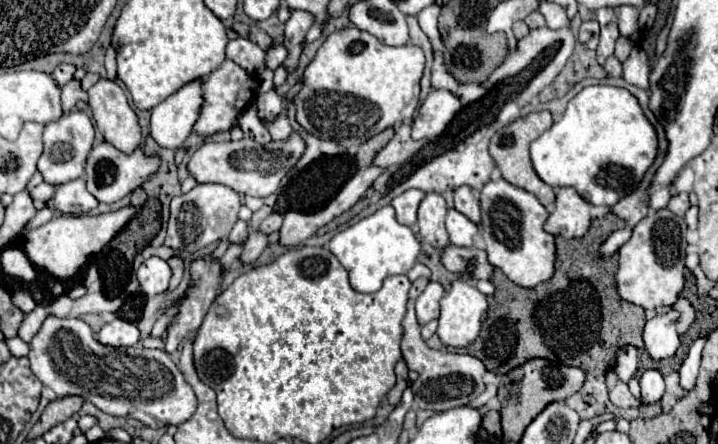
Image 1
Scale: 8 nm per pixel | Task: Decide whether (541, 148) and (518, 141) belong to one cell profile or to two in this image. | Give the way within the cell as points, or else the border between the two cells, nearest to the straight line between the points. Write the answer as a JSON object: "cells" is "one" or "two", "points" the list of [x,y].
{"cells":"two","points":[[553,124],[549,130],[543,132],[530,145],[530,157],[533,168],[535,168],[539,178],[554,189]]}

